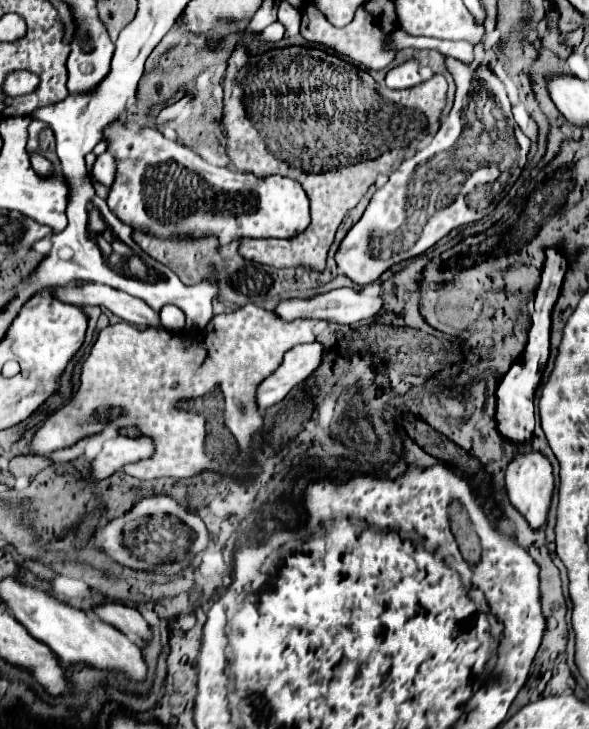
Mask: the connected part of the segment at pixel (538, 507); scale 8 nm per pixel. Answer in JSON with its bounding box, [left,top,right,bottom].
[506,452,554,528]

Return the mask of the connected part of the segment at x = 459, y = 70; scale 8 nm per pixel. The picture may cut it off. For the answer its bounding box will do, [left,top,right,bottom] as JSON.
[446,58,472,106]

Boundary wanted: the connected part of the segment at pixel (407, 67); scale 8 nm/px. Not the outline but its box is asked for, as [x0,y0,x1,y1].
[386,60,422,90]

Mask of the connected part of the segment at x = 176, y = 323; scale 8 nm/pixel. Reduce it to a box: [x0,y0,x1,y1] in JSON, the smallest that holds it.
[160,304,184,332]

